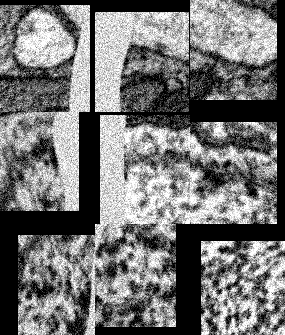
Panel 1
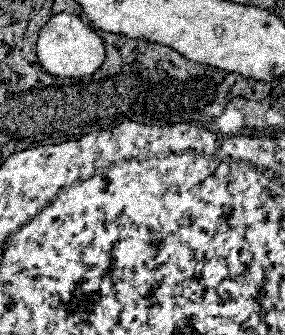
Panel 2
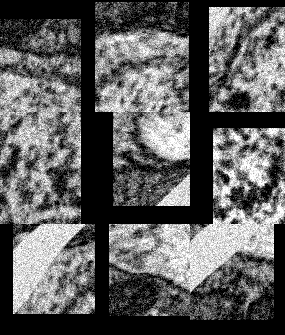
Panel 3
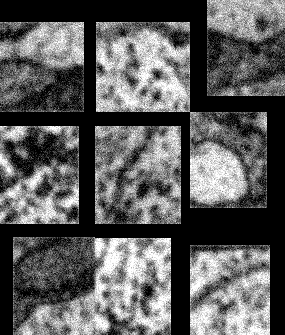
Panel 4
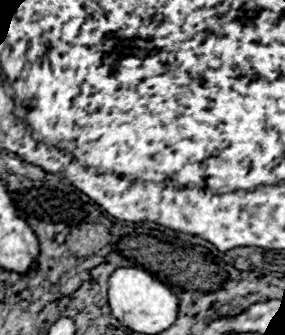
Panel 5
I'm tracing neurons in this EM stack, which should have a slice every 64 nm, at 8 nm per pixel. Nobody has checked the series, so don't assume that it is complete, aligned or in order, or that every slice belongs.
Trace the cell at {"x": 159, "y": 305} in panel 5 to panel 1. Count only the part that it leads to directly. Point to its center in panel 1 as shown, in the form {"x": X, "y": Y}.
{"x": 42, "y": 44}

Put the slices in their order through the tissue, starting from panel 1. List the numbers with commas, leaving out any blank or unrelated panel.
1, 2, 3, 4, 5

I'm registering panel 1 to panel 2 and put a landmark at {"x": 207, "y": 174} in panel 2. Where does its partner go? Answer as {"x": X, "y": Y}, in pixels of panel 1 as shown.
{"x": 207, "y": 183}

